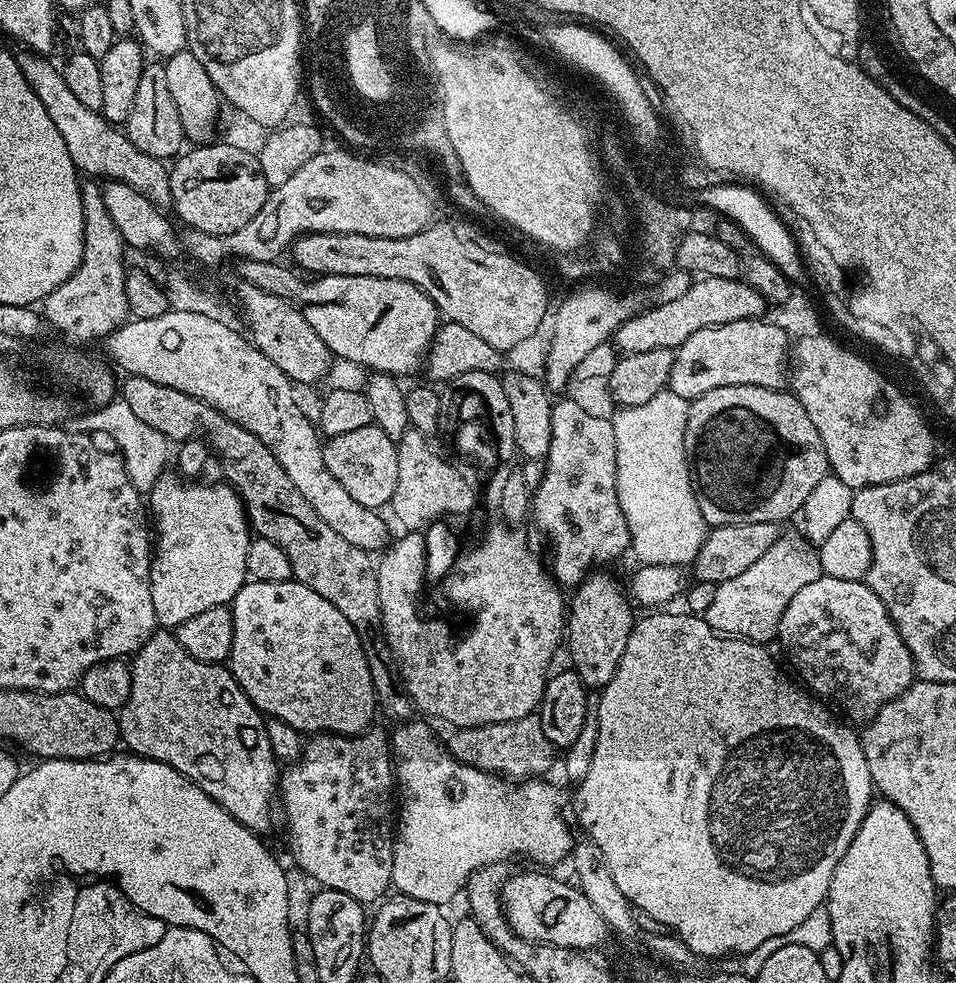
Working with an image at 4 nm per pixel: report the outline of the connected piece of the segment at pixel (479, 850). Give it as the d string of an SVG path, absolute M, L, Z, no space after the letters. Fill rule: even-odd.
M409 719L407 722L399 725L400 729L390 736L392 746L392 759L394 761L394 780L398 785L398 796L404 799L404 805L398 808L398 827L394 832L394 843L392 846L392 888L401 896L409 896L410 898L418 898L422 902L430 902L431 904L447 905L447 900L452 900L460 892L460 887L471 878L475 877L483 864L496 864L499 860L508 860L512 855L529 856L536 866L552 866L548 864L556 864L560 859L567 857L571 853L574 845L574 837L568 829L566 821L560 817L560 808L556 805L556 792L547 784L544 778L527 778L521 779L519 782L513 782L511 779L505 778L503 775L497 775L494 772L485 772L482 769L475 768L472 765L464 764L458 761L452 755L449 755L447 747L442 746L442 740L432 733L432 728L423 719Z

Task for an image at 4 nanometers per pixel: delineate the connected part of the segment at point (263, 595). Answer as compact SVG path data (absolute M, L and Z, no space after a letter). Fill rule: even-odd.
M291 579L286 582L248 580L230 607L234 618L232 676L260 713L288 723L301 734L356 736L373 723L372 715L377 715L378 705L368 654L361 633L346 622L338 606L326 602L322 594L314 594L310 586Z

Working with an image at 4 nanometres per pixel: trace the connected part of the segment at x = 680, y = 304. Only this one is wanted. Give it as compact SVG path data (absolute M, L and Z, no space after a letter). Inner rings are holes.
M704 276L697 279L680 298L665 304L657 303L654 308L647 307L636 316L626 321L614 335L614 344L621 353L656 350L658 348L680 347L686 338L690 338L693 330L698 328L713 328L726 322L739 320L755 320L765 315L766 301L762 294L752 289L751 283L737 278L714 278Z

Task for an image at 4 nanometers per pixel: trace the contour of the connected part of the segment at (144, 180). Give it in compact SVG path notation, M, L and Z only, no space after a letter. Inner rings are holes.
M21 51L18 59L20 69L26 82L38 94L38 102L46 106L46 114L50 114L58 134L62 134L62 142L66 142L66 150L70 150L70 158L74 166L85 177L101 178L105 181L121 180L134 190L138 190L156 203L157 208L164 210L171 205L169 169L165 161L150 158L150 154L142 154L134 142L117 125L111 124L106 117L94 110L86 110L82 102L66 86L66 78L59 67L56 68L43 55ZM22 53L22 54L21 54ZM85 172L85 173L84 173Z

